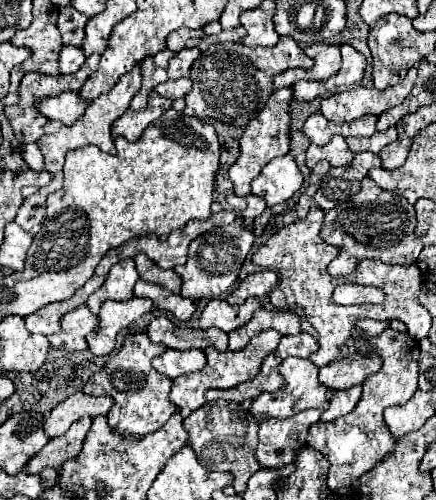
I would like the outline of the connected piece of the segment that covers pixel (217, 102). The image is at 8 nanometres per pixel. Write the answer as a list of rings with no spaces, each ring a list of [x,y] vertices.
[[[281,37],[275,47],[249,49],[241,43],[229,43],[223,53],[217,47],[211,47],[203,51],[191,67],[189,79],[193,81],[193,87],[185,95],[187,107],[191,107],[201,119],[211,117],[221,123],[245,125],[251,117],[257,115],[257,111],[261,111],[263,103],[273,93],[271,79],[291,67],[309,69],[313,67],[313,59],[309,59],[303,53],[301,45],[297,45],[289,37]]]

